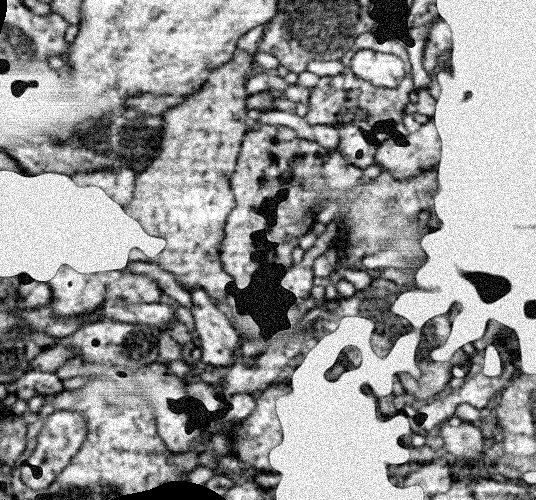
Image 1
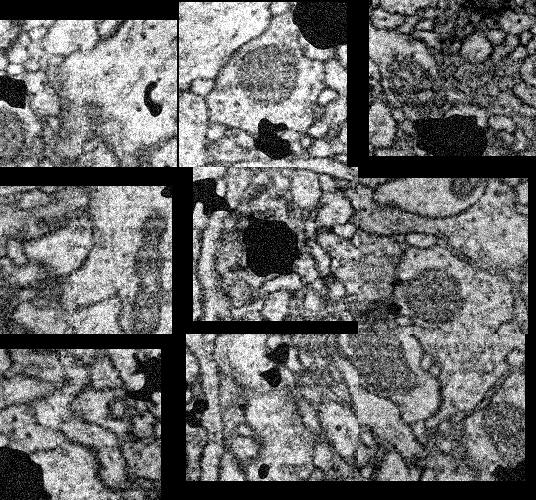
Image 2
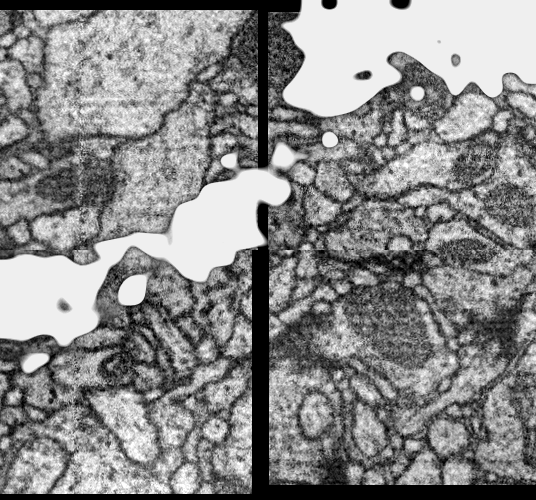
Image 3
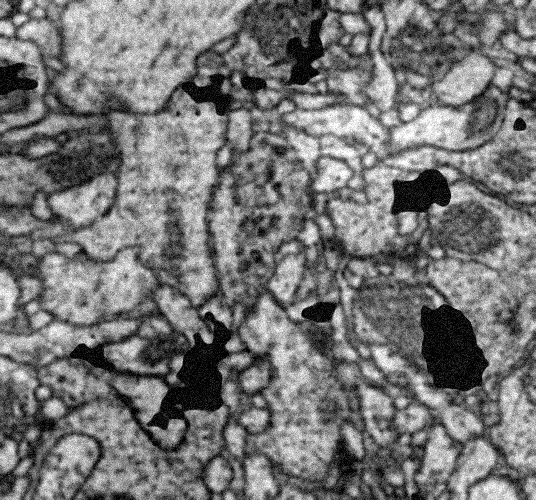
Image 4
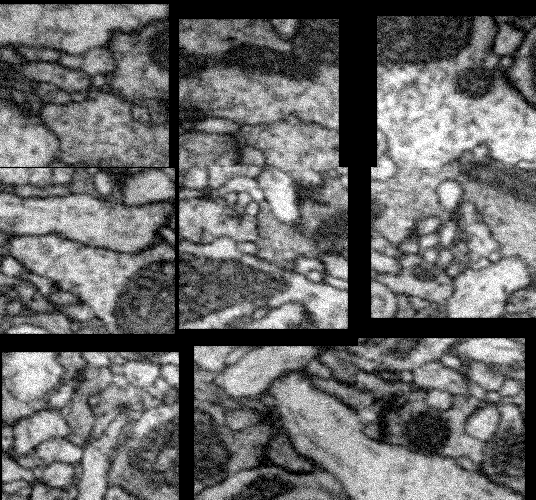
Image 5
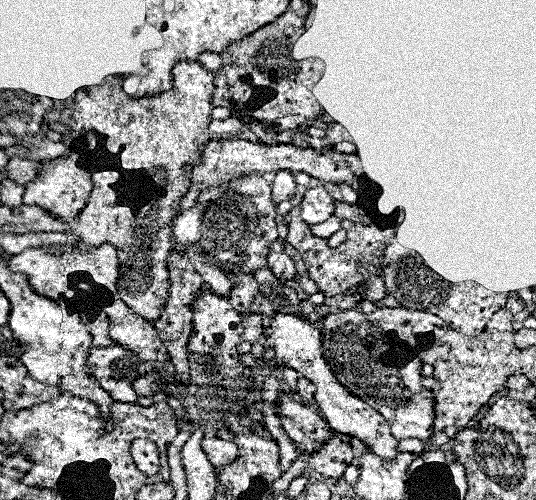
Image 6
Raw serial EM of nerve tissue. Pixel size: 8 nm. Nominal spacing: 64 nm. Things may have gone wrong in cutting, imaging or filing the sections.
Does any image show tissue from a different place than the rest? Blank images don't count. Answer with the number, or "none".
5

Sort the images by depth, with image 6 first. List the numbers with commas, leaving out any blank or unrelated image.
6, 2, 4, 3, 1

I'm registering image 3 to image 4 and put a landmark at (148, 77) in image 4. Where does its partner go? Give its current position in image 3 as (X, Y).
(135, 99)

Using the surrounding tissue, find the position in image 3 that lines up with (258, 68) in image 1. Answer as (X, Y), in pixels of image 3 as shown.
(218, 106)

